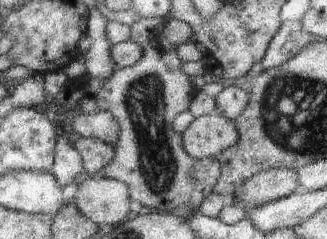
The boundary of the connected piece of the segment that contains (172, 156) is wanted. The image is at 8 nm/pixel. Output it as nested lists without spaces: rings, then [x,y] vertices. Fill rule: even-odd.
[[[146,18],[138,20],[132,26],[132,35],[131,40],[139,43],[144,48],[143,58],[132,67],[125,67],[122,69],[117,68],[117,70],[104,81],[100,81],[97,77],[91,76],[89,74],[85,75],[80,81],[80,87],[84,92],[84,95],[80,99],[80,108],[79,111],[88,115],[92,115],[97,111],[107,111],[113,113],[113,116],[116,116],[116,119],[120,124],[120,141],[116,146],[116,155],[112,160],[112,164],[106,166],[102,171],[102,174],[107,177],[111,177],[125,184],[128,184],[130,195],[132,196],[132,200],[137,200],[141,205],[151,208],[159,208],[159,210],[165,210],[167,212],[183,212],[184,210],[195,210],[199,209],[203,200],[205,200],[206,194],[214,191],[216,184],[219,182],[219,179],[222,175],[222,164],[221,161],[216,157],[207,157],[204,159],[197,159],[191,153],[188,153],[184,147],[184,136],[181,133],[176,131],[174,127],[174,122],[179,113],[184,113],[190,110],[190,104],[194,99],[194,94],[197,92],[195,89],[195,85],[191,82],[191,78],[189,75],[182,69],[183,62],[179,60],[179,56],[177,56],[177,47],[166,37],[164,30],[167,28],[168,18]]]

